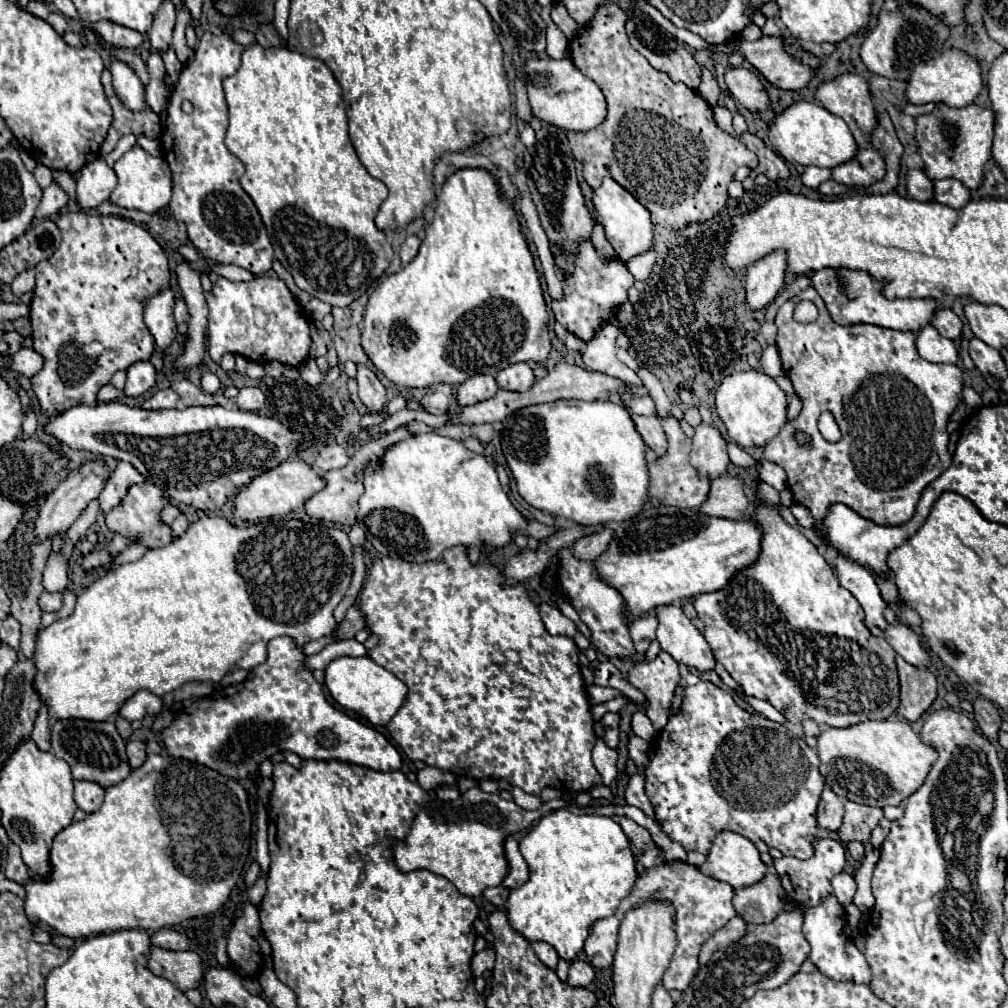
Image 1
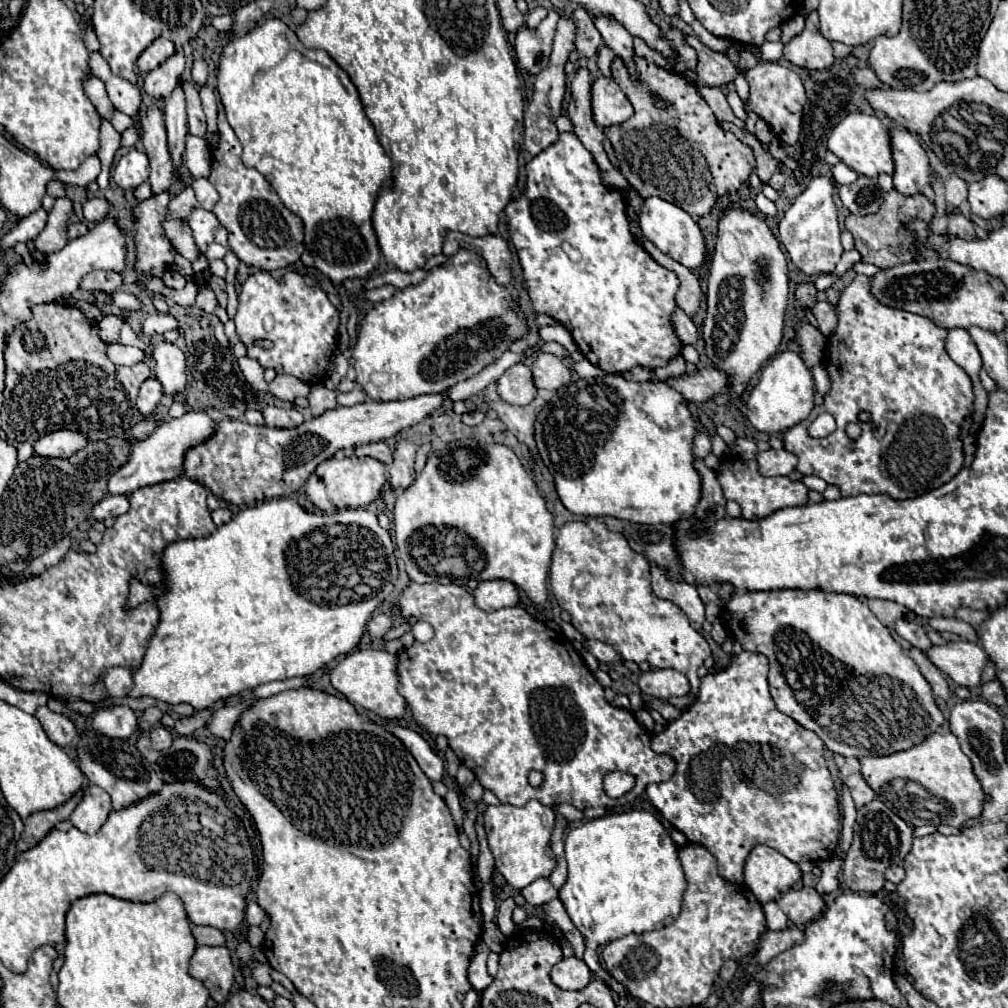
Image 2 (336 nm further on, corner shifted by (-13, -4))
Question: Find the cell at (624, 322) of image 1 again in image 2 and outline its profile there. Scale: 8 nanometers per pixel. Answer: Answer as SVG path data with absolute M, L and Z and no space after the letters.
M634 367L630 371L623 373L622 376L628 380L645 382L655 378L654 370L650 368Z

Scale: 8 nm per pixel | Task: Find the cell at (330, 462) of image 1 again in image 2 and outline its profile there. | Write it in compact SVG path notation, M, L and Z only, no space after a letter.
M384 441L360 445L360 447L356 447L356 455L378 459L378 461L384 463L384 465L390 465L390 461L392 461L392 451L390 451L390 447L388 447Z

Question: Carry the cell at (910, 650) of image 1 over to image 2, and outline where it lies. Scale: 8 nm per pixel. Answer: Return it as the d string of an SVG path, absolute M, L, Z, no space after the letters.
M948 641L946 645L932 645L924 655L950 679L964 687L978 687L980 673L988 661L984 649L970 641Z

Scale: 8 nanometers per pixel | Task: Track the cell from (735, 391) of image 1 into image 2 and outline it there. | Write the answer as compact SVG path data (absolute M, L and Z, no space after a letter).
M782 351L760 371L758 385L750 391L748 397L748 413L750 423L762 433L780 433L804 421L814 407L814 383L810 377L810 369L804 365L798 353Z

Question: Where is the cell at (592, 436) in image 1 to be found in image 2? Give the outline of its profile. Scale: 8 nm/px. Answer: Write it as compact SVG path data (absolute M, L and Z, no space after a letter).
M624 377L592 379L592 401L586 379L578 379L560 389L536 415L534 439L542 463L554 477L562 505L584 517L616 517L630 523L658 525L686 519L700 499L700 477L692 467L692 439L696 421L680 393L662 381L634 383Z

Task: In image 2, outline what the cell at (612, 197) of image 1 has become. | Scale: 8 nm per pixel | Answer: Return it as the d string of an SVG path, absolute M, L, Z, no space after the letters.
M660 197L644 199L644 205L640 209L640 231L662 253L666 253L668 257L672 257L674 261L682 263L688 269L694 269L704 261L704 255L706 255L704 237L702 237L700 227L696 225L696 221L686 211L682 211L680 207L668 203L668 201L660 199Z

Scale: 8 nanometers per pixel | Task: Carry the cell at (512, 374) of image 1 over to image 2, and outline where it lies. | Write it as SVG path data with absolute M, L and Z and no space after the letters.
M542 353L532 363L532 377L536 389L556 391L562 385L570 383L570 369L558 357Z

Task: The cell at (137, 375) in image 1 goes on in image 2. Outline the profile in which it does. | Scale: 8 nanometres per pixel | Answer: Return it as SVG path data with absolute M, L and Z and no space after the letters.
M148 377L142 385L140 385L140 393L138 393L138 401L136 401L136 407L140 409L140 413L144 417L152 415L162 399L162 385L156 377Z

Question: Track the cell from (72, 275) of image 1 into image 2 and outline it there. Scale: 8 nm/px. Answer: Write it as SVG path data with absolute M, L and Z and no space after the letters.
M58 429L44 437L40 437L34 443L34 453L44 457L70 457L78 449L84 449L88 443L88 437L74 429Z

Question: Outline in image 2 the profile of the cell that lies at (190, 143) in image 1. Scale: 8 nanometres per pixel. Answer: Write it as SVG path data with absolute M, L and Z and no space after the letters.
M218 105L218 145L212 151L212 173L208 181L216 187L220 199L216 201L212 213L228 229L228 247L230 251L248 267L262 271L284 269L300 259L304 253L302 225L278 199L270 183L260 177L258 171L248 169L240 161L242 145L234 131L230 129L224 107Z

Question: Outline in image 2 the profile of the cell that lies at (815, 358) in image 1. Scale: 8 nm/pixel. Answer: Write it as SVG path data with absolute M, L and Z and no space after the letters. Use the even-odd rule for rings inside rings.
M856 275L854 281L842 291L836 305L836 315L838 327L828 335L824 349L824 365L828 369L832 387L828 395L824 395L822 407L816 407L812 417L788 429L784 433L786 439L782 439L784 449L798 457L796 469L802 475L816 475L828 485L838 487L842 497L866 493L888 495L892 499L912 499L948 483L962 469L964 453L960 425L972 413L974 401L970 377L944 351L948 331L934 325L926 317L878 305L878 301L870 297L870 279L866 275ZM862 409L872 415L872 421L860 423L862 435L856 441L850 441L846 435L846 425L850 421L858 423L858 413ZM824 411L834 415L836 431L824 439L814 439L808 435L808 425Z

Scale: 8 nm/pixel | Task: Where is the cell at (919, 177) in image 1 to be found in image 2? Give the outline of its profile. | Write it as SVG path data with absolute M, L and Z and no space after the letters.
M950 211L946 217L948 217L948 233L950 233L950 235L962 237L962 239L976 237L974 225L972 225L972 221L970 221L966 215L962 215L960 211L956 211L956 213Z

